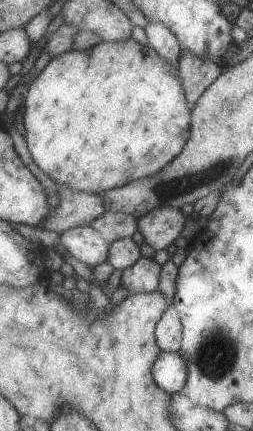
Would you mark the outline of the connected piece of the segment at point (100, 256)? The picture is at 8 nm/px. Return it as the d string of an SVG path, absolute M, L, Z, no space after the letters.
M92 227L72 228L61 235L61 241L67 250L79 262L94 269L108 261L110 244Z

